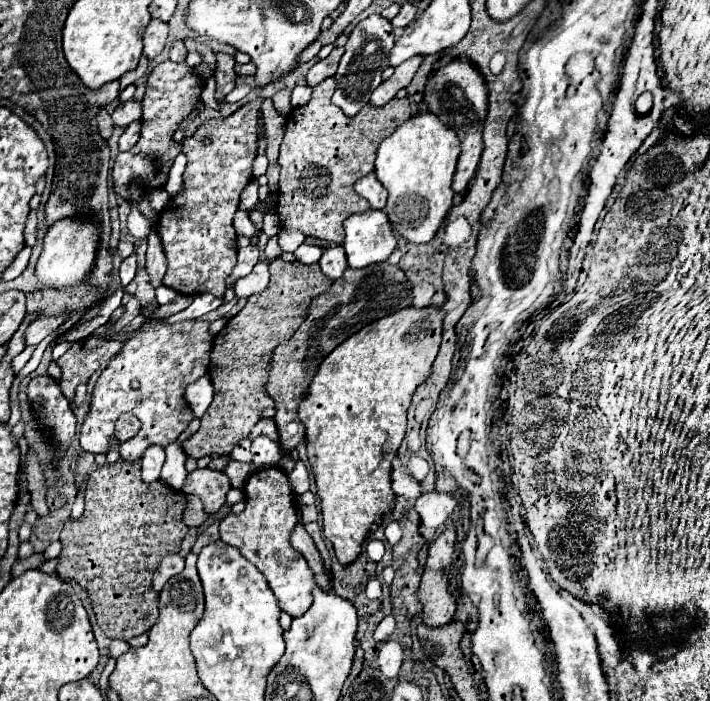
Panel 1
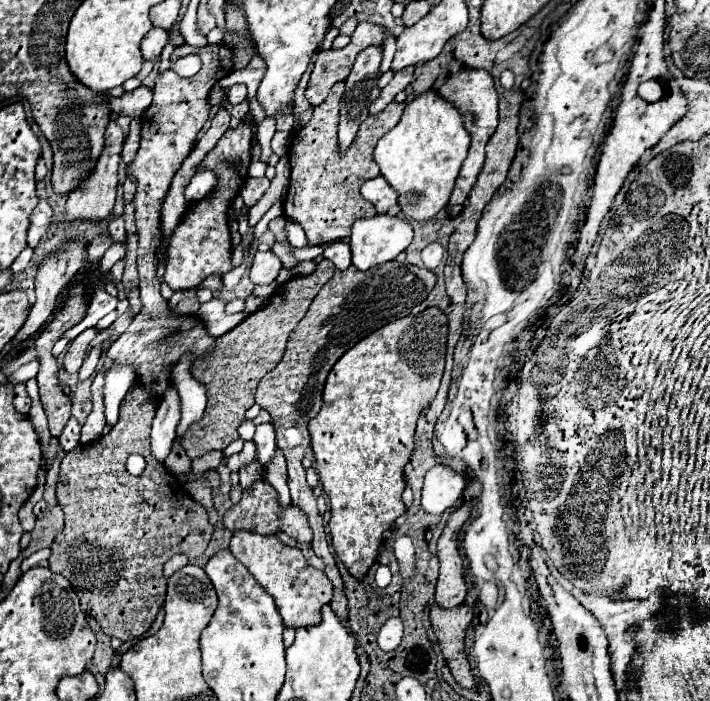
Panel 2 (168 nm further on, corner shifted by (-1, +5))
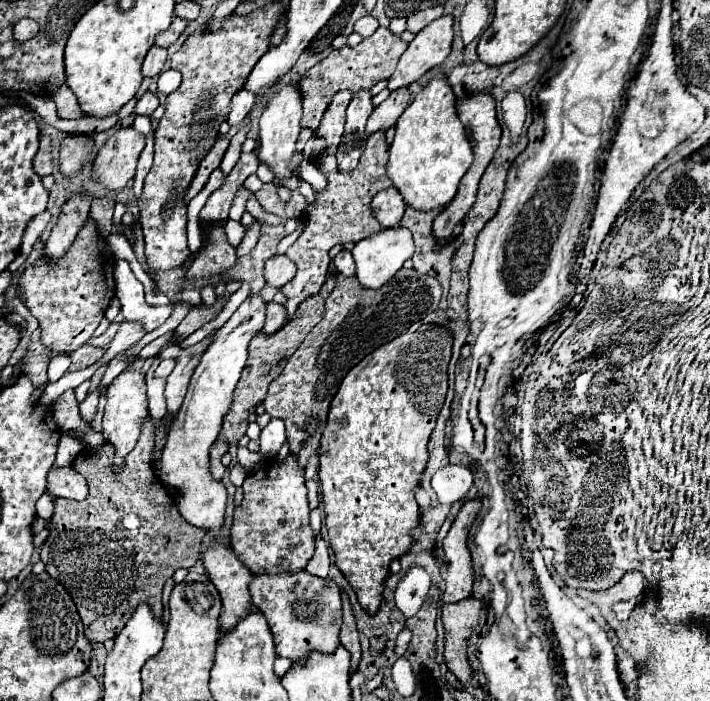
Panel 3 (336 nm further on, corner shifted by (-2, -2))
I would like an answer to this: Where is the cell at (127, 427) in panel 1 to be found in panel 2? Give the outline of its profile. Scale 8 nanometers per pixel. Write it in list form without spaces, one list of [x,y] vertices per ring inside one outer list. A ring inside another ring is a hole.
[[[136,380],[120,406],[118,424],[100,440],[80,444],[68,452],[62,458],[56,486],[56,502],[64,512],[64,528],[56,534],[50,546],[50,570],[62,574],[70,582],[86,616],[94,618],[104,634],[116,636],[122,642],[144,636],[162,608],[166,596],[166,578],[162,574],[164,564],[174,554],[198,558],[212,538],[212,524],[208,522],[206,508],[192,500],[182,482],[170,474],[164,464],[156,462],[150,452],[150,428],[158,408],[156,404],[158,402]],[[134,452],[146,458],[146,470],[140,476],[132,476],[126,470],[126,458]]]

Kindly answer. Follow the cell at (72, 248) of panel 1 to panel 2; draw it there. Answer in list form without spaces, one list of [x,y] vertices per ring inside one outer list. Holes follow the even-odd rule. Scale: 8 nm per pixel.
[[[112,120],[106,128],[106,144],[104,144],[104,150],[100,154],[100,160],[96,162],[94,170],[90,172],[92,176],[88,176],[88,180],[84,180],[80,186],[76,186],[72,190],[72,194],[68,196],[66,212],[64,212],[66,222],[72,222],[72,220],[106,220],[110,216],[110,210],[112,210],[114,200],[116,200],[118,166],[120,166],[120,152],[122,152],[124,140],[126,140],[126,136],[122,132],[122,128]]]

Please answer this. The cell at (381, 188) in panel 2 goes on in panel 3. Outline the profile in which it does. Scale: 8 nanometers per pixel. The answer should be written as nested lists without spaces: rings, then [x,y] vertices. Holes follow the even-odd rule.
[[[389,187],[385,191],[379,191],[371,199],[371,211],[383,229],[397,227],[403,217],[403,211],[405,211],[405,201],[403,201],[401,193],[397,193],[395,187]]]

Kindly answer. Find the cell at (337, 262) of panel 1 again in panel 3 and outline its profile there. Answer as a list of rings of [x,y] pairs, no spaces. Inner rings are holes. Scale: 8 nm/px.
[[[347,249],[339,251],[339,253],[333,257],[333,265],[335,265],[337,271],[339,271],[341,275],[345,275],[345,277],[355,275],[355,261],[353,261],[351,251],[347,251]]]

